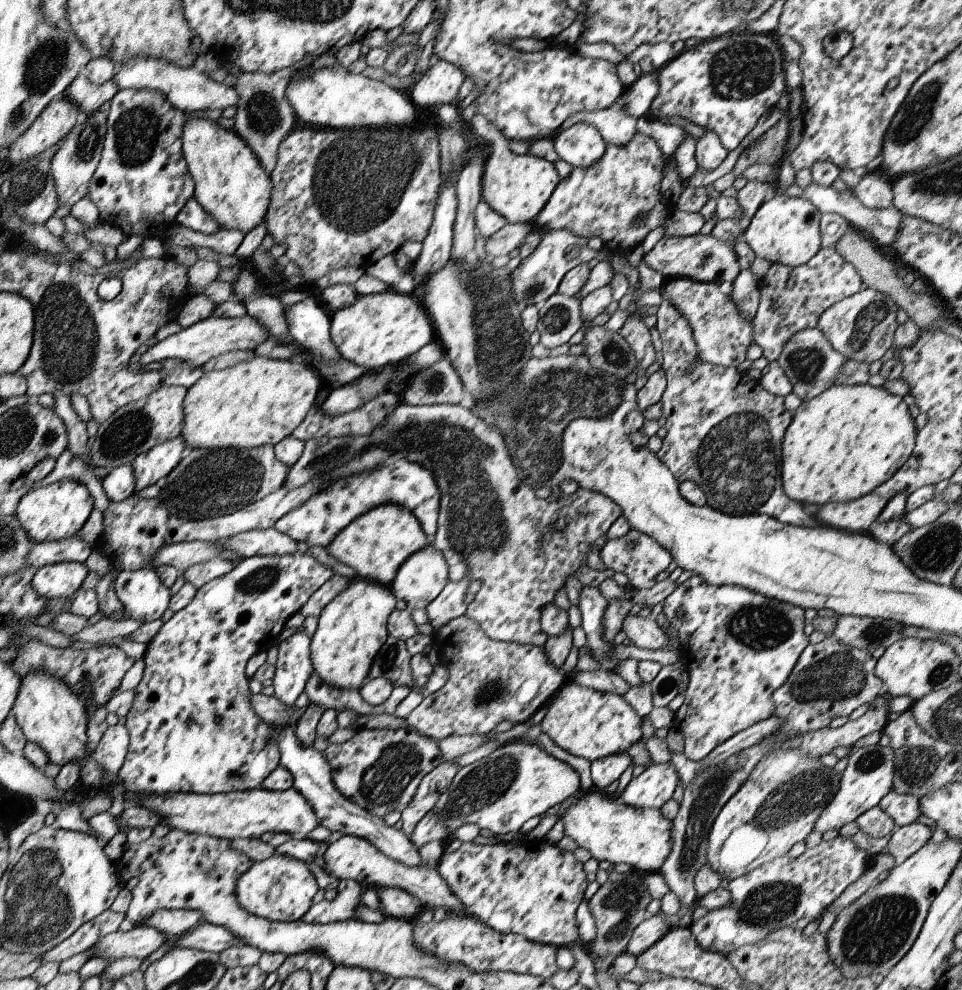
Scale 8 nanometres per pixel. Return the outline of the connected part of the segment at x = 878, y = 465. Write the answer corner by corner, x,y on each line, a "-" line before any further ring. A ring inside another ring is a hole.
866,383
854,386
831,385
816,398
802,402
793,412
792,422
781,444
784,494
796,502
824,506
828,503
850,502
884,484
900,470
915,447
918,428
914,416
908,410
908,401
883,387

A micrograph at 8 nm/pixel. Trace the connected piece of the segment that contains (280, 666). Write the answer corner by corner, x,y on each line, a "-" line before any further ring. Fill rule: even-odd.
303,629
278,644
278,659
273,676
274,696
288,708
305,690
313,673
311,661
311,638

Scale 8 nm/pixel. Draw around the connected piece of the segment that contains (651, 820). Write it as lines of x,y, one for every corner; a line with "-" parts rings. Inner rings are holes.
596,789
588,794
580,792
575,799
566,814
559,817
566,836
586,848
599,862
606,860
614,865
626,862
642,874
660,872
672,852
673,820
668,820
660,809
626,806

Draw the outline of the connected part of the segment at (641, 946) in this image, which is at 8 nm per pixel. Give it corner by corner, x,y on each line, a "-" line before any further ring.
660,912
645,918
632,932
625,952
637,957
656,944
670,929
664,917
665,914

